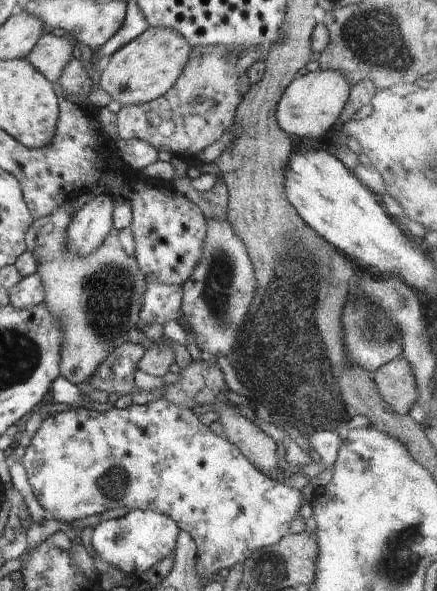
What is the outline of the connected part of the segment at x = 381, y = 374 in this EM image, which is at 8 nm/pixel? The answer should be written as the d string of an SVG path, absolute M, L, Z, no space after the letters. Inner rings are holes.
M400 356L373 373L381 399L395 412L406 416L418 400L416 383L409 362Z

